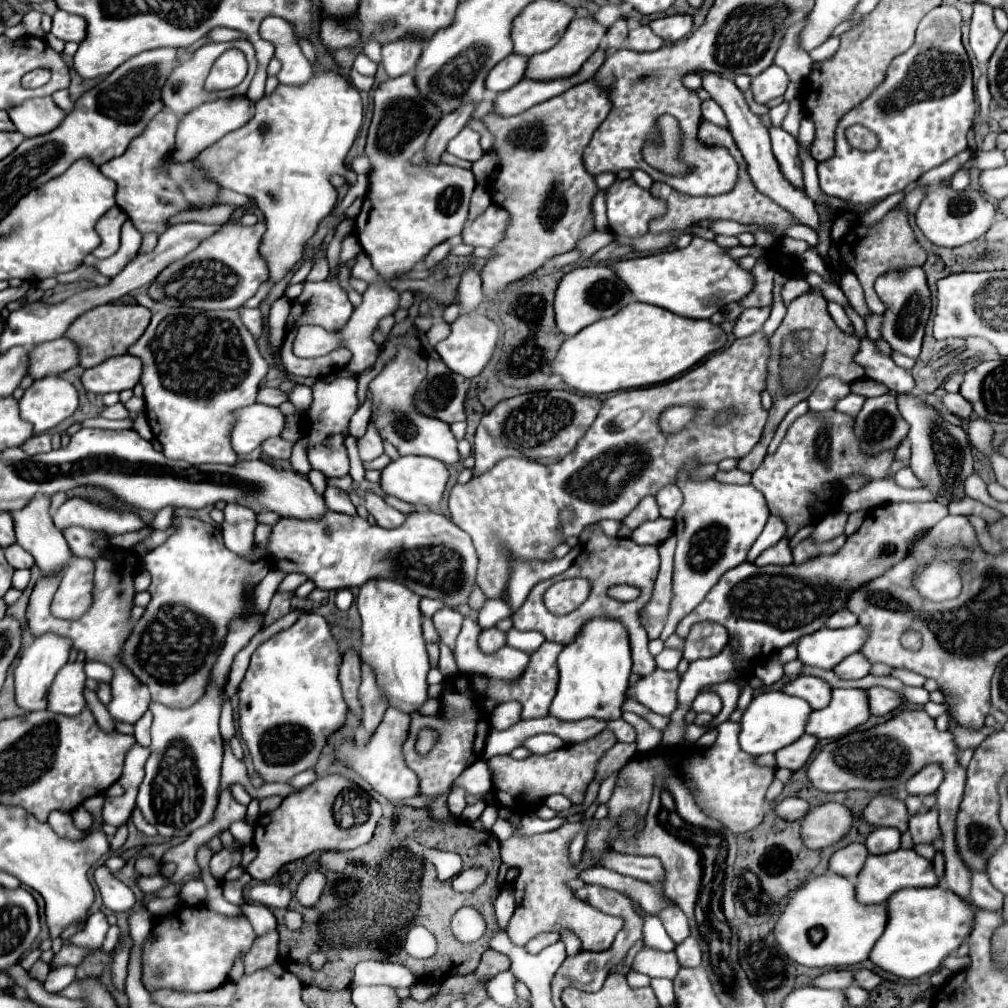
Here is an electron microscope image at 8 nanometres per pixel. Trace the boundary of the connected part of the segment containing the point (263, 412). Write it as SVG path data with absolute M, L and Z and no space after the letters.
M258 403L234 411L234 419L232 447L238 455L252 453L258 449L262 439L280 435L284 427L284 415L278 411L278 407Z

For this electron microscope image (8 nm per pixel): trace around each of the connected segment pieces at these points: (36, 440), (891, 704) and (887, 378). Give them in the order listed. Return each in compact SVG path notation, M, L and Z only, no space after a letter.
M48 433L34 435L34 437L30 437L26 443L22 443L22 451L26 451L28 455L48 453L50 449L52 449L52 445L50 445L50 435L48 435Z
M870 687L866 693L868 693L868 705L872 715L886 715L902 703L900 693L890 691L886 687Z
M864 337L860 341L860 351L854 357L858 365L862 365L866 369L866 377L874 379L882 385L886 385L890 391L896 393L910 393L914 389L914 377L910 371L898 367L892 357L880 355L874 347L874 341Z

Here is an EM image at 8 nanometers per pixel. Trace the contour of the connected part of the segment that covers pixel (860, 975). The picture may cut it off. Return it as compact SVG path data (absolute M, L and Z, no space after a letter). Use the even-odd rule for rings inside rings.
M860 969L856 975L854 975L854 981L858 987L866 989L866 991L872 991L878 983L880 983L880 977L868 969Z

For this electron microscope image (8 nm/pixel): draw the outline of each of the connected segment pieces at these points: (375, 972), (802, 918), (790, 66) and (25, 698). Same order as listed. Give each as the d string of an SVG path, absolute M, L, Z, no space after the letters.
M362 961L356 965L354 987L356 985L388 985L388 987L412 987L416 975L398 963L384 961Z
M824 873L804 883L786 903L774 925L782 951L806 967L844 967L868 959L870 949L886 927L884 905L862 905L854 899L854 885L840 875Z
M806 19L800 21L798 25L794 23L786 31L784 41L776 53L776 65L780 65L794 83L802 81L810 73L810 67L814 63L810 55L800 47L800 33L804 31L804 27L806 27Z
M46 633L34 639L30 647L26 647L20 655L20 661L14 669L14 679L16 679L16 703L24 711L40 711L46 709L46 695L48 687L54 681L56 673L68 663L68 655L72 649L72 641L66 639L64 635L58 633Z

